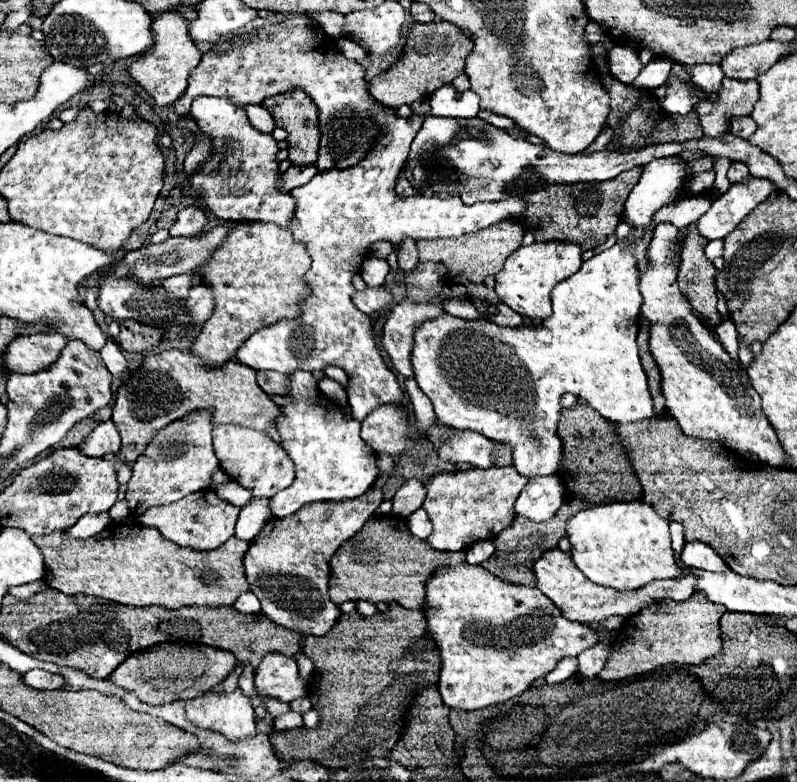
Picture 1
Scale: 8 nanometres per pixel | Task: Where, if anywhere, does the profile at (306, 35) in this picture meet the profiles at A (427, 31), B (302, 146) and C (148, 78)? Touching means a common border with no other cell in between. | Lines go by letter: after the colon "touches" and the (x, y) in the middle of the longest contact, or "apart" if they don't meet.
A: touches (370, 93)
B: touches (316, 108)
C: touches (188, 78)

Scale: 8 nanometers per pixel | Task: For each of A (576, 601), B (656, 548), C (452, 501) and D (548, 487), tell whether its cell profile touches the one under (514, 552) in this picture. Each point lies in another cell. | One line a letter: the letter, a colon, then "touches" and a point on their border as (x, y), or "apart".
A: touches (535, 561)
B: touches (570, 516)
C: touches (505, 528)
D: touches (543, 520)

